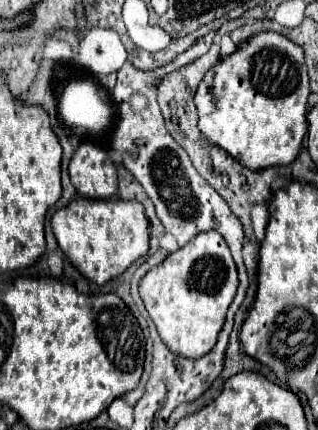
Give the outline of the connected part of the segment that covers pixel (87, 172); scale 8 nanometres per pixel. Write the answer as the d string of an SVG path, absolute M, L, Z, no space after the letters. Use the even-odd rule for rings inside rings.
M81 143L69 163L69 177L79 195L111 199L117 195L117 169L103 147Z

